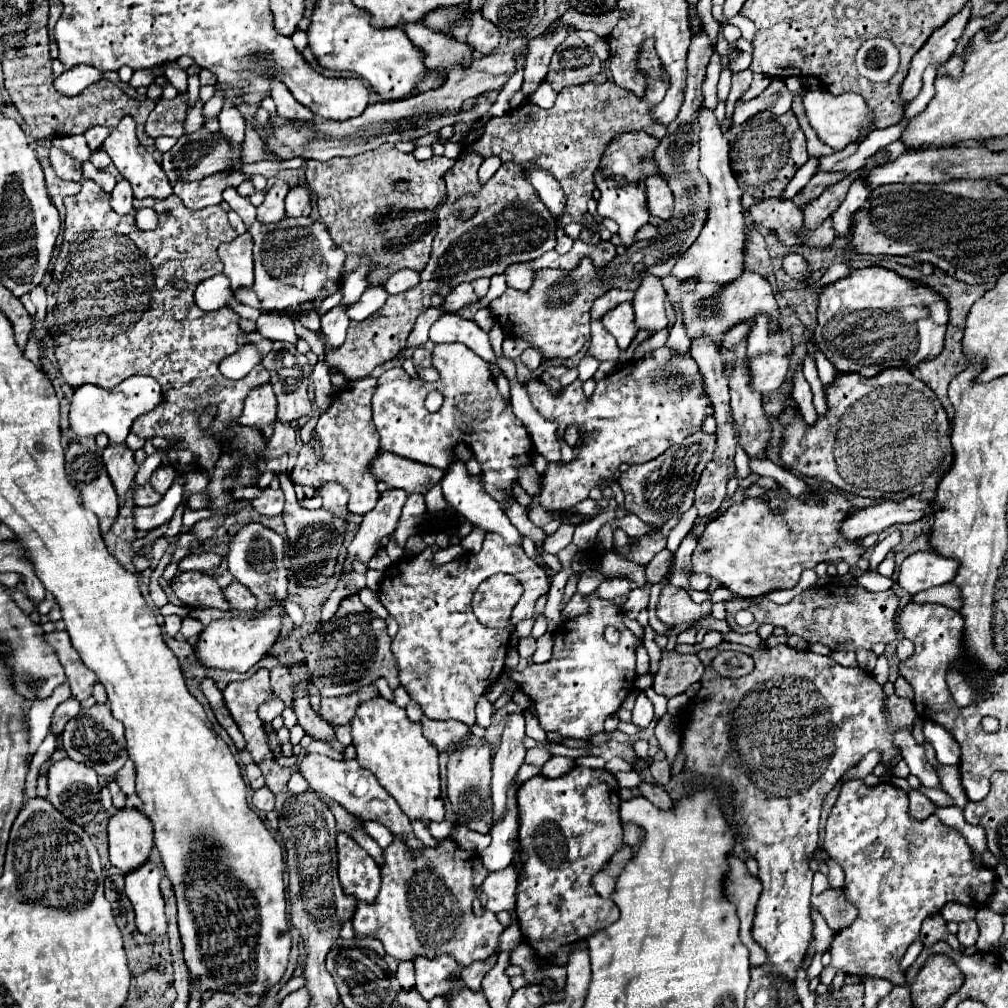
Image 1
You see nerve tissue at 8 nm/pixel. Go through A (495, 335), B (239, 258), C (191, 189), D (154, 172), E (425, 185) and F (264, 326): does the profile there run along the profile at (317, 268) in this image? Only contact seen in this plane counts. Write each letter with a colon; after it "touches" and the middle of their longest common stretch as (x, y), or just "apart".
A: apart
B: touches (252, 256)
C: touches (224, 190)
D: apart
E: touches (335, 244)
F: touches (279, 313)

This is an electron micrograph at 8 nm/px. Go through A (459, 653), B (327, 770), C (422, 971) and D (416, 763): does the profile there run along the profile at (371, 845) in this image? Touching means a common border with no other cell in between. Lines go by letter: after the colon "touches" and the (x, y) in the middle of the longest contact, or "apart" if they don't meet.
A: apart
B: touches (336, 802)
C: apart
D: apart

